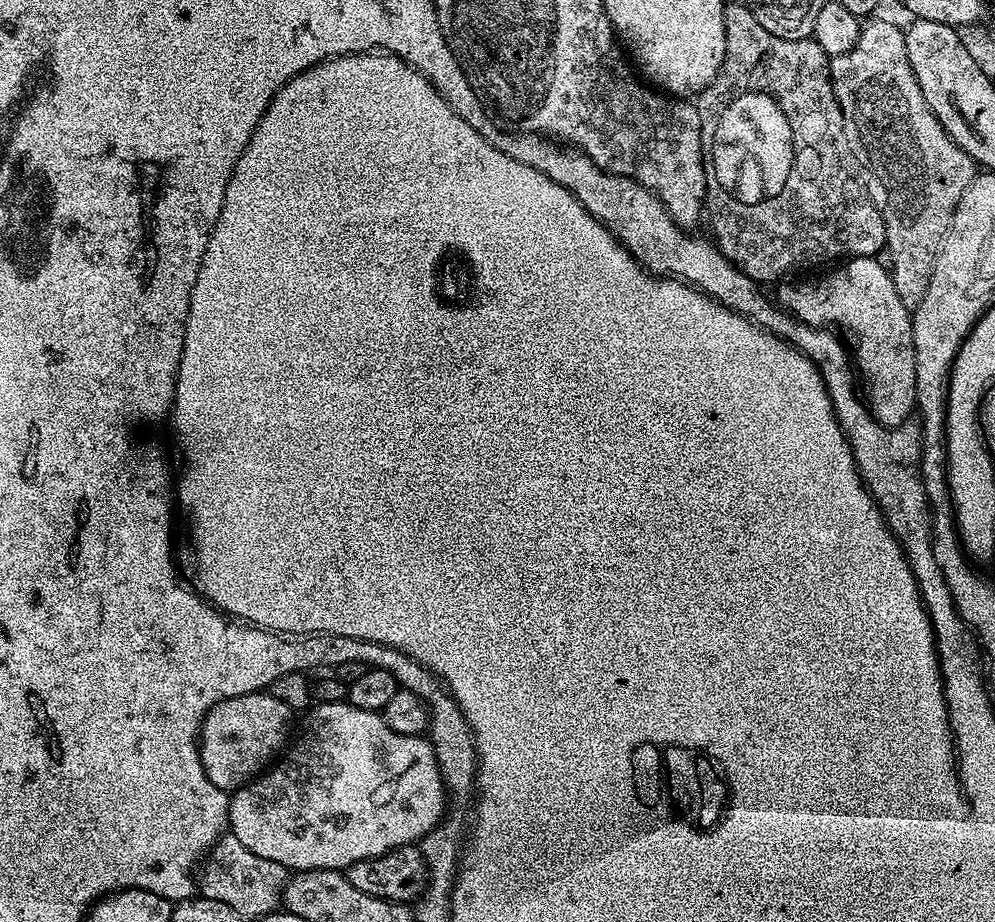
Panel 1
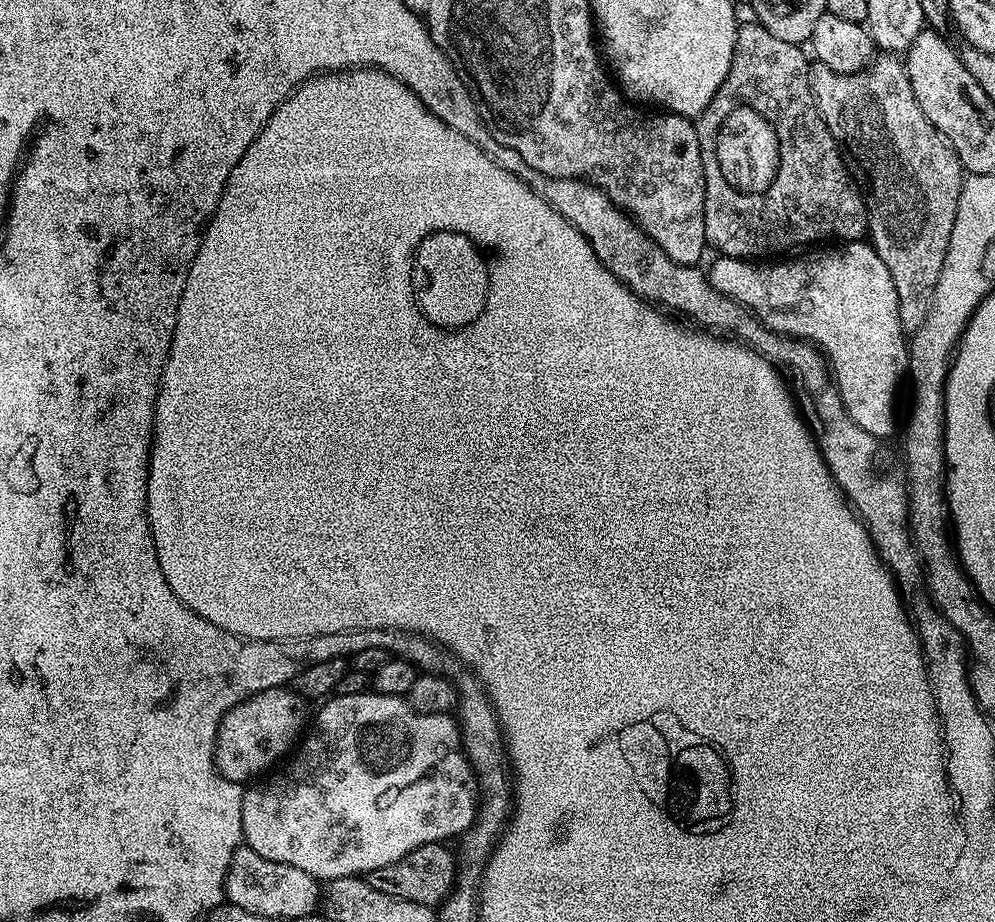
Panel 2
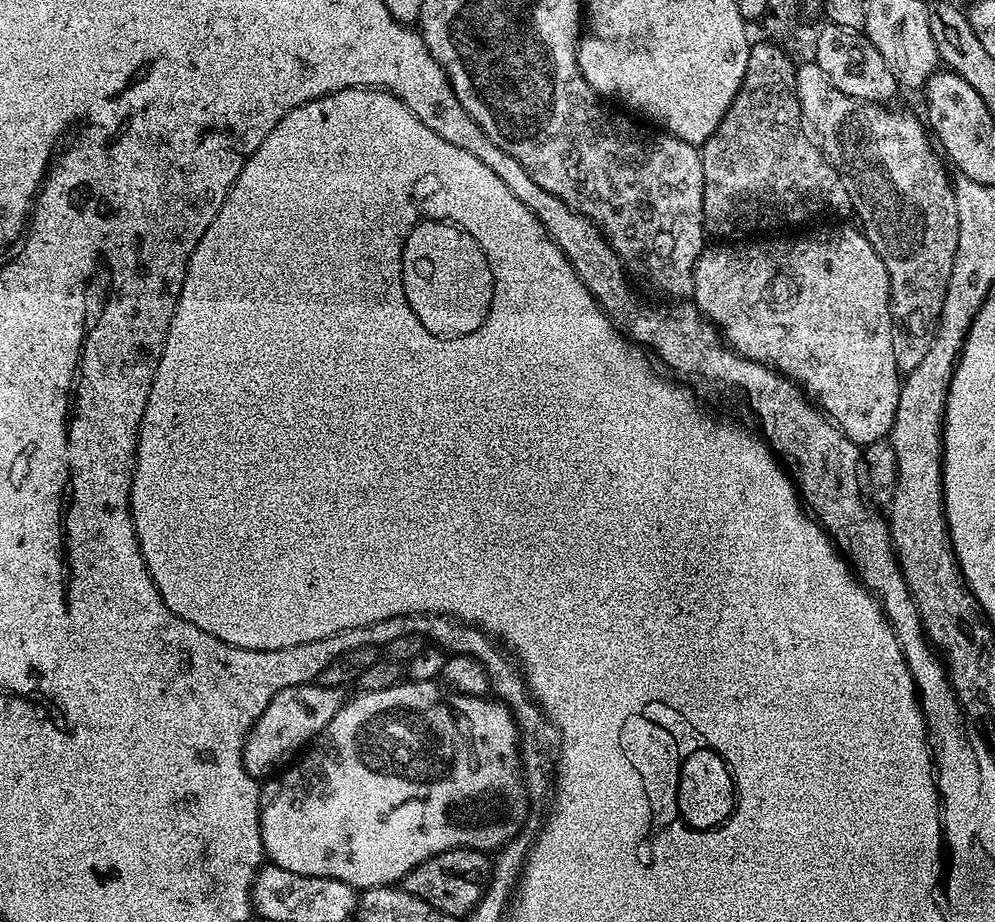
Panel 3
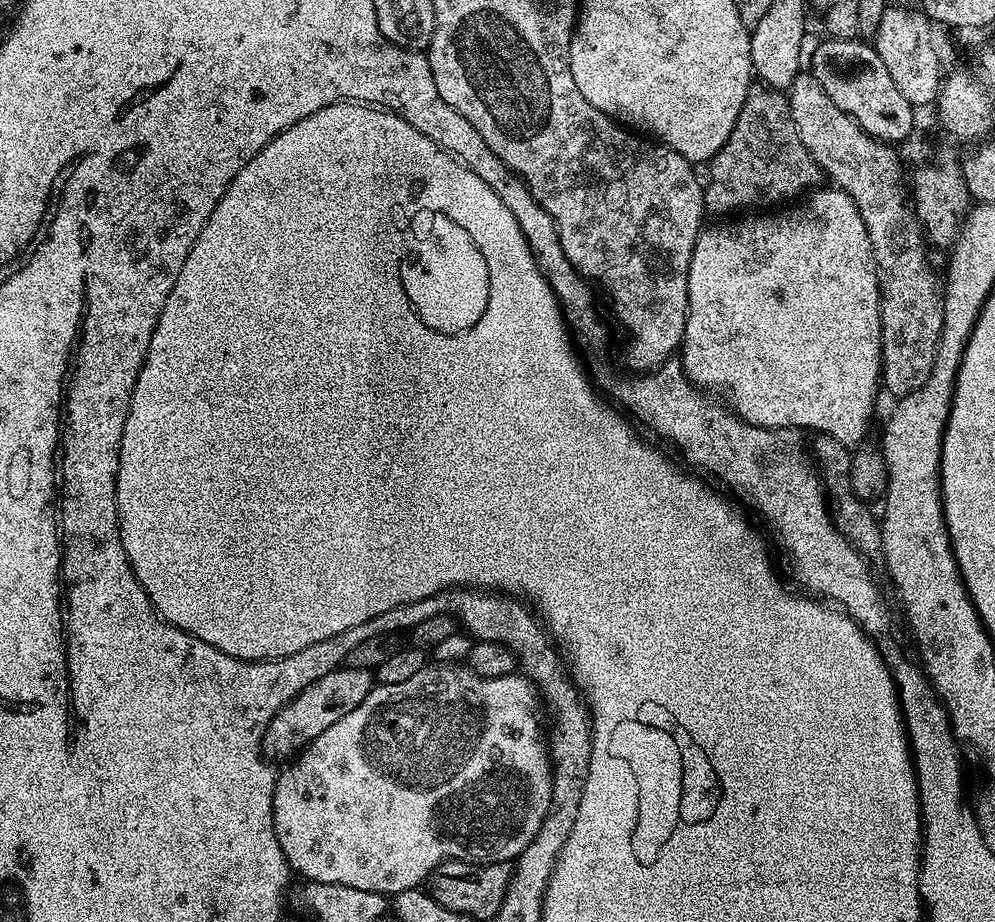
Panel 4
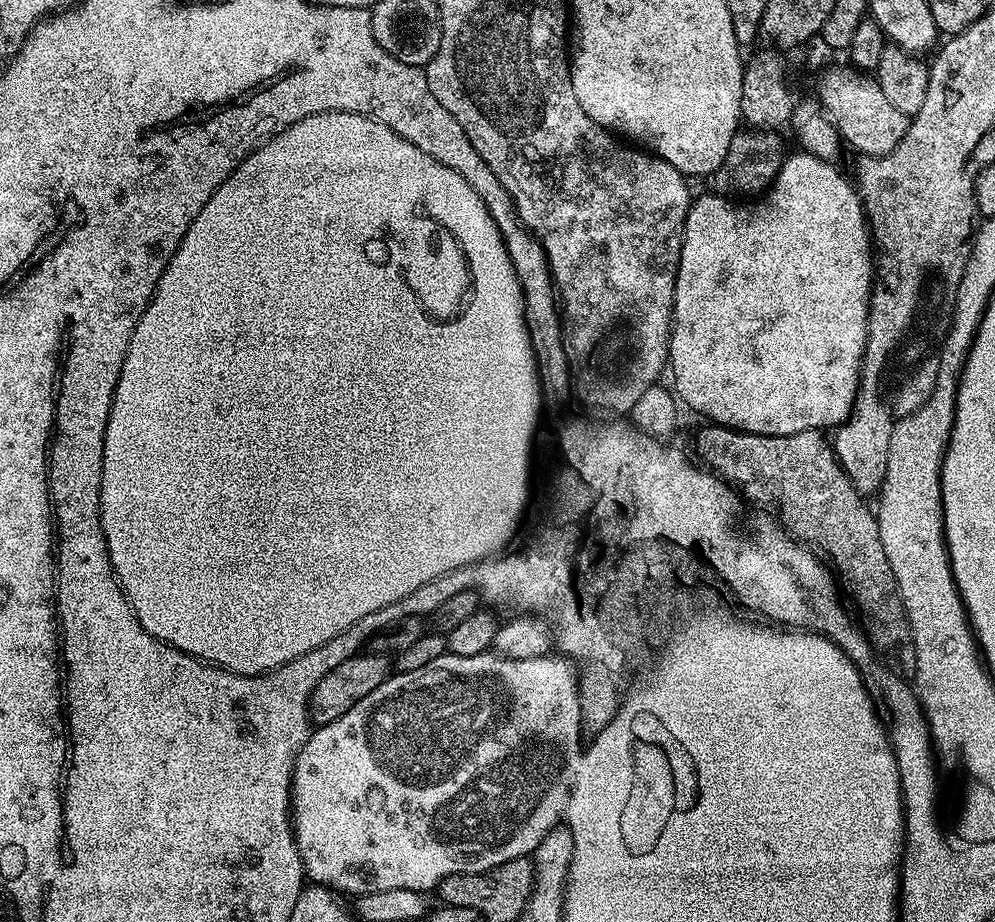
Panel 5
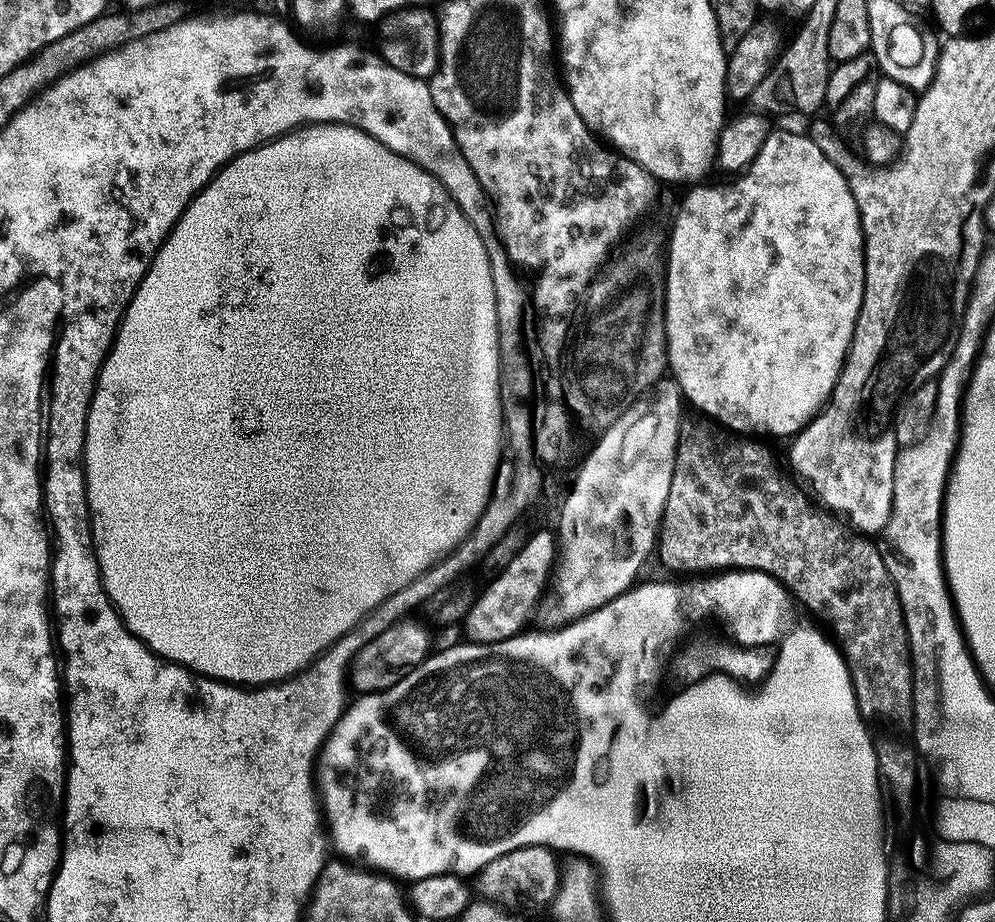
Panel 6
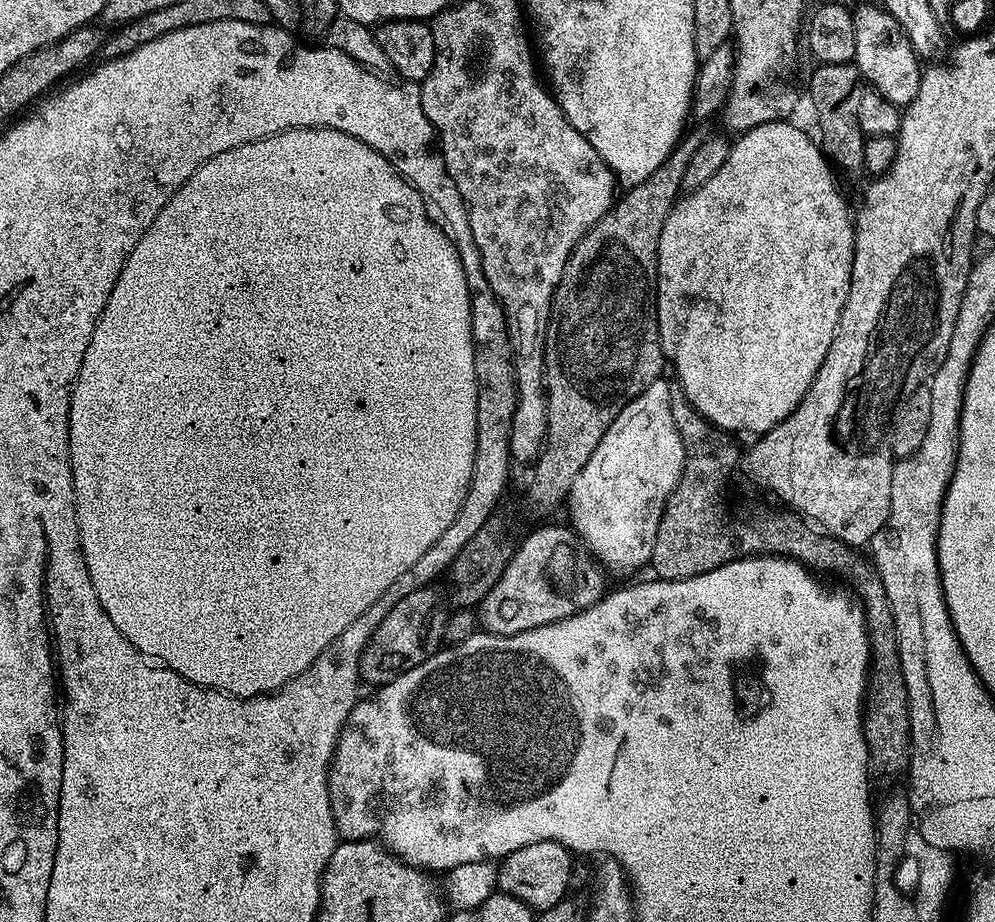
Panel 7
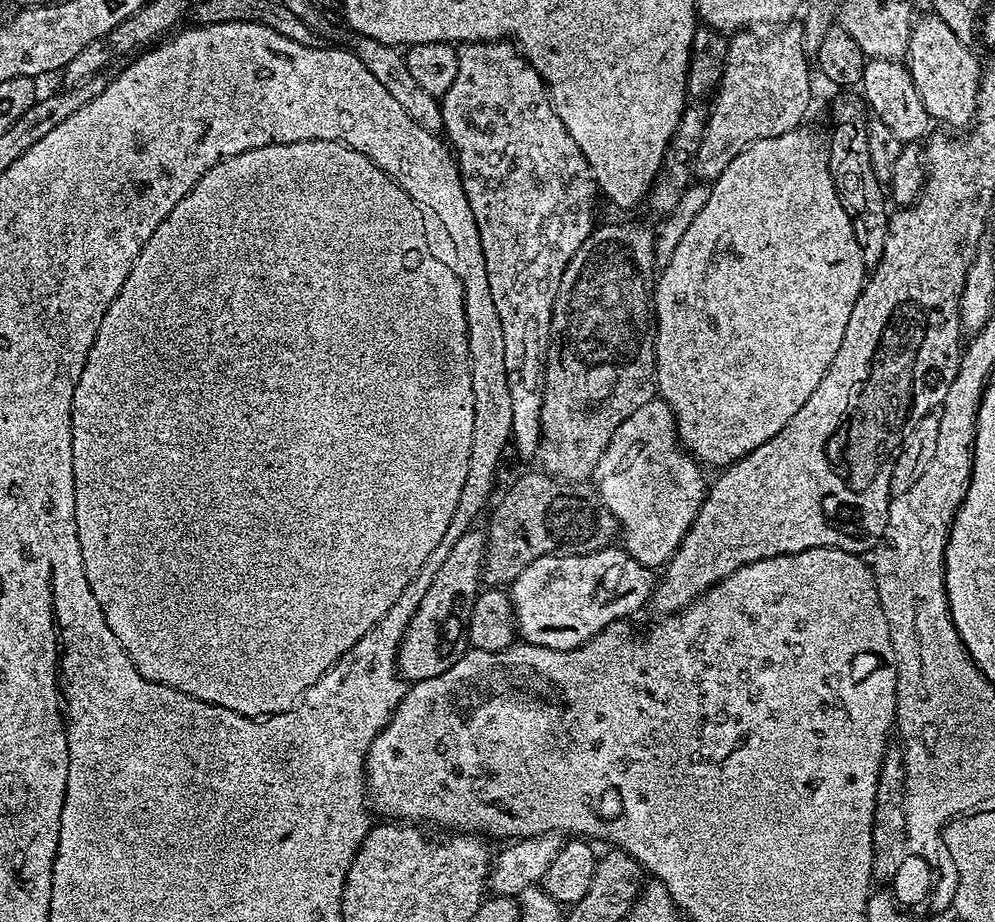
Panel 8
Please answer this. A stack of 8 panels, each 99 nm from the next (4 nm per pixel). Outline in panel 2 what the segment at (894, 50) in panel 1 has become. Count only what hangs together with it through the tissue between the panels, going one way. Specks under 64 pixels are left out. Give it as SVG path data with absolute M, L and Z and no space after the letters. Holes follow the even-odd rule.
M884 54L873 59L864 71L836 73L816 62L811 65L808 77L820 117L845 149L852 148L868 175L868 188L872 191L866 196L868 236L950 236L966 173L952 143L922 114L903 63L895 55Z

